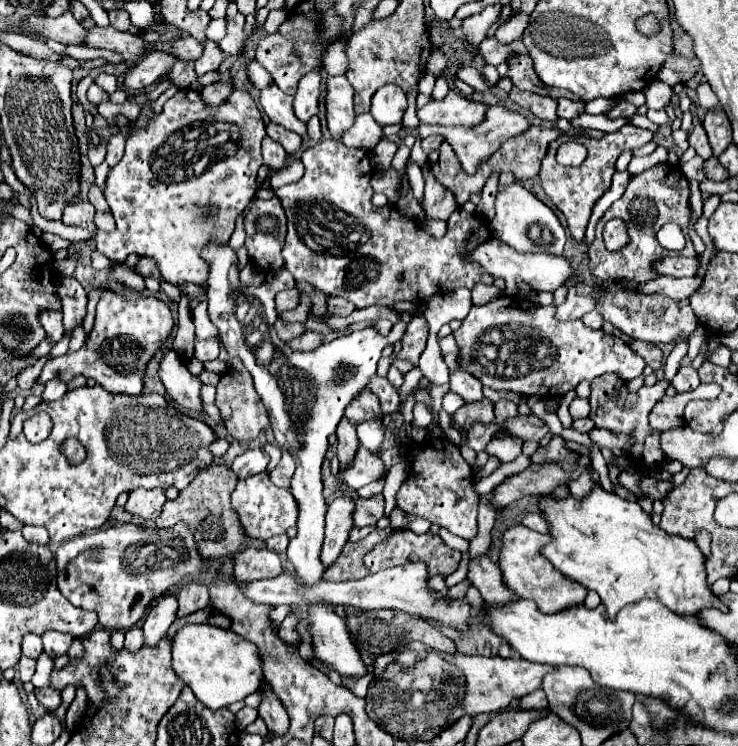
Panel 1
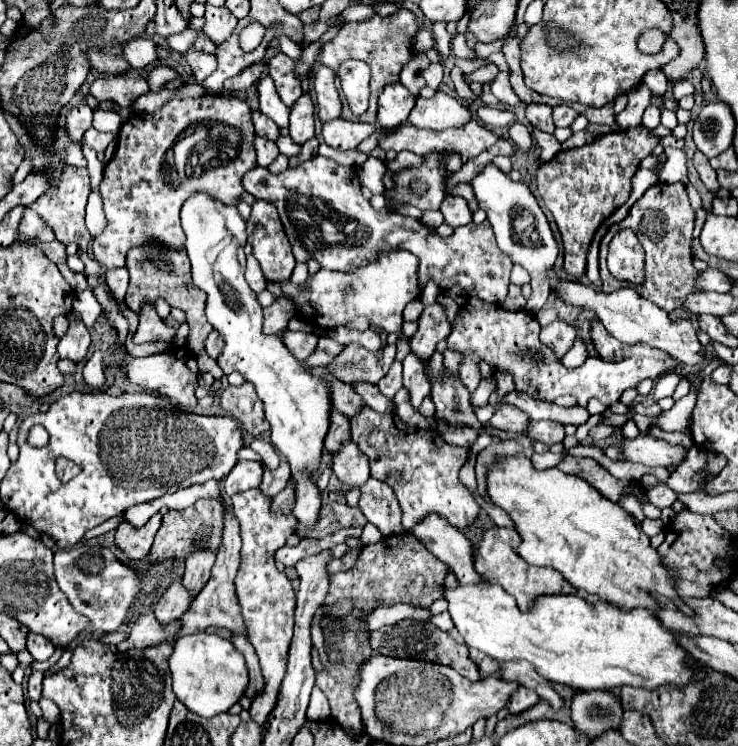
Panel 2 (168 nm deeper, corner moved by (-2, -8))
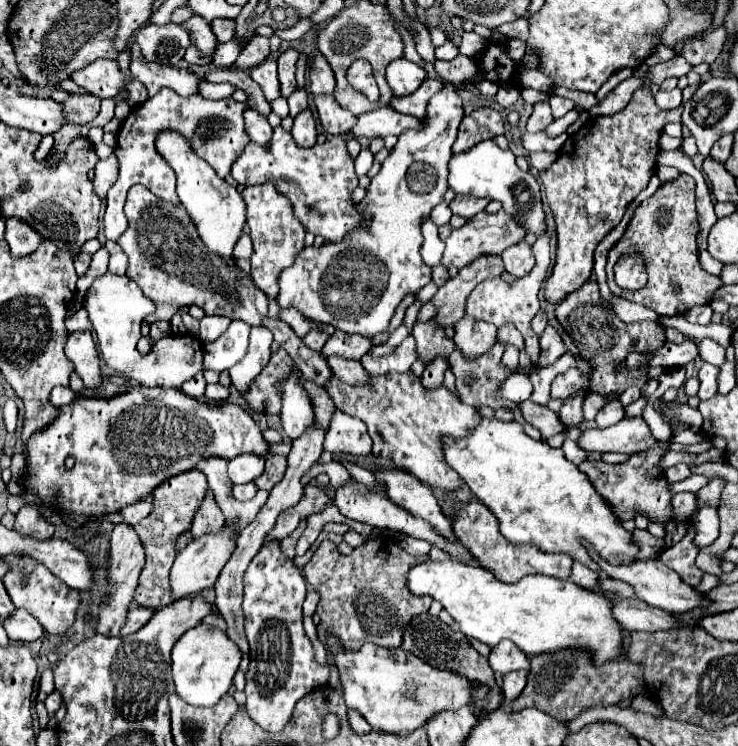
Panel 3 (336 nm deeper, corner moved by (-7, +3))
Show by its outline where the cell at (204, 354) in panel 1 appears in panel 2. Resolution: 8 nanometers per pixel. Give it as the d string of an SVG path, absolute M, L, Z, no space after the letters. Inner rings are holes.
M212 331L212 333L208 335L208 339L206 339L206 353L208 353L212 359L218 359L218 355L220 355L220 351L222 351L222 345L224 345L224 341L222 341L220 333L218 333L218 331Z

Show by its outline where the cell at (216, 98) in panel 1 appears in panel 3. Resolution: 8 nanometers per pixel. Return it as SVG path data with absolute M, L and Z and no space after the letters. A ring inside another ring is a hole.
M253 36L251 42L239 54L239 60L235 62L235 66L241 70L249 70L249 68L261 64L263 60L267 60L267 56L269 56L269 38L267 36Z

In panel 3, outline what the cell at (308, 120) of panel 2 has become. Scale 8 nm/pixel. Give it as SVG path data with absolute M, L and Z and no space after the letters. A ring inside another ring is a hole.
M309 108L297 114L293 128L291 128L291 136L293 136L295 144L301 148L311 148L315 144L317 130L315 130L315 118Z

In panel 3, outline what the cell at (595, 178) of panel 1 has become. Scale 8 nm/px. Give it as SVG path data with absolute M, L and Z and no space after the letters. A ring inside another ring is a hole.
M641 86L621 112L591 118L577 134L569 136L551 168L539 172L557 224L555 266L543 286L543 296L549 304L559 304L589 280L595 246L611 232L611 228L615 228L615 224L619 224L627 204L635 200L647 180L655 174L663 126L679 120L681 106L661 110L655 104L651 90ZM601 216L607 216L607 220L603 222Z

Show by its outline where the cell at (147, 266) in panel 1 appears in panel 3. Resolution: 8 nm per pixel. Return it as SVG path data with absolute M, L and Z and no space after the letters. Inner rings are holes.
M133 186L127 194L125 216L129 226L127 232L119 236L117 244L129 258L127 278L135 280L143 294L157 306L157 310L147 316L149 324L171 320L171 316L183 306L197 304L205 310L207 316L219 314L233 320L243 320L249 326L265 326L267 330L271 330L275 342L287 350L287 354L295 362L295 368L305 380L313 380L315 384L323 386L331 378L327 360L319 352L309 350L285 322L267 316L267 296L259 288L255 288L253 280L241 268L229 270L225 266L229 264L229 260L215 256L215 252L207 252L207 246L203 244L203 240L199 240L195 224L191 216L187 216L187 210L181 202L167 204L145 186ZM235 276L239 276L241 280L235 280Z

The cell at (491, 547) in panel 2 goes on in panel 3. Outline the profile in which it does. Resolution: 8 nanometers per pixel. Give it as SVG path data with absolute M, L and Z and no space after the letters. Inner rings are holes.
M469 500L453 516L453 534L463 542L463 546L479 560L479 564L491 570L503 582L517 582L529 574L543 574L553 578L567 578L571 572L571 556L563 552L543 552L533 544L511 544L501 532L495 516L477 500Z

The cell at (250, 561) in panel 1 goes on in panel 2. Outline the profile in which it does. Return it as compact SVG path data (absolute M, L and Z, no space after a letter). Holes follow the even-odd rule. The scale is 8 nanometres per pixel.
M250 489L238 495L232 495L234 515L240 521L240 535L242 535L242 559L234 579L236 593L242 605L242 617L246 619L250 643L256 649L260 659L260 669L266 679L266 687L262 695L252 701L250 713L254 721L264 729L266 717L272 711L282 677L286 673L286 659L288 659L288 645L292 639L294 627L294 605L296 595L290 579L286 573L280 573L274 563L274 551L286 543L286 539L296 529L296 519L292 513L280 513L272 509L272 497L262 495L258 489Z

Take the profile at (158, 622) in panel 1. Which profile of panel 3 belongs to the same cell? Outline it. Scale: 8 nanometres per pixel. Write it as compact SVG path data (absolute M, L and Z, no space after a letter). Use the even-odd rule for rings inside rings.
M221 528L221 532L213 532L207 534L203 538L195 538L191 540L181 554L177 556L173 568L171 568L171 590L173 596L183 598L189 596L193 592L199 592L203 588L213 588L219 572L223 570L223 564L227 564L227 560L231 558L231 552L235 550L235 540L231 540L231 532L229 528Z

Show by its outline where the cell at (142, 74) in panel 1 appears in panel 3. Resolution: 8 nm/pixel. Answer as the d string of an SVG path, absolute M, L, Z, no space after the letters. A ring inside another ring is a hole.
M95 60L87 68L79 72L71 72L69 76L79 88L87 90L97 98L113 98L119 94L121 86L127 86L125 76L119 72L117 60Z

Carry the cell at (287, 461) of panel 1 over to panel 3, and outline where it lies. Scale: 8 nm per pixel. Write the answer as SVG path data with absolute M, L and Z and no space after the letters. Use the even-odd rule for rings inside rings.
M269 456L263 476L253 480L255 486L261 488L261 490L271 490L283 478L285 468L287 468L287 458L285 456Z

